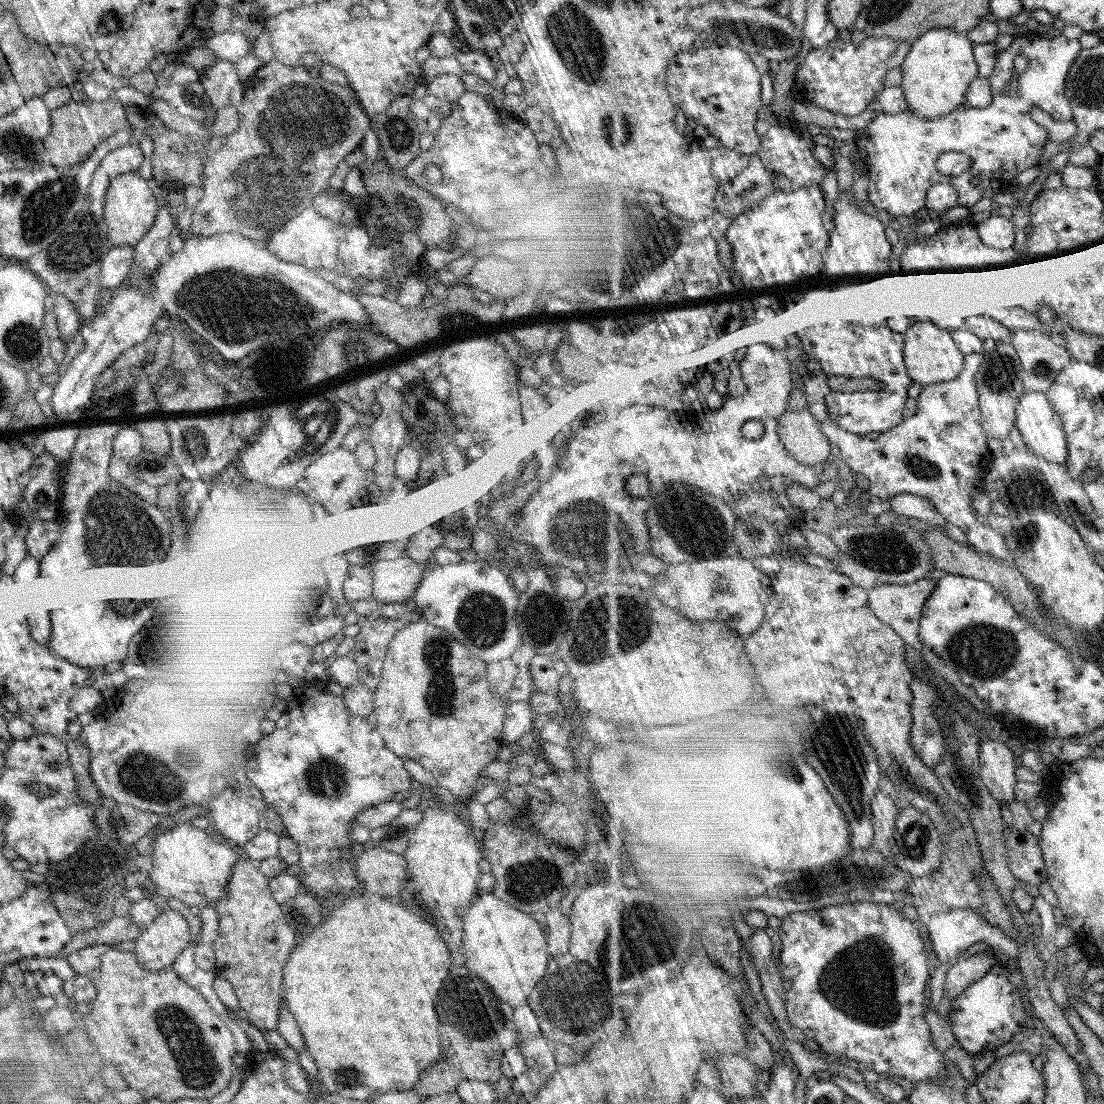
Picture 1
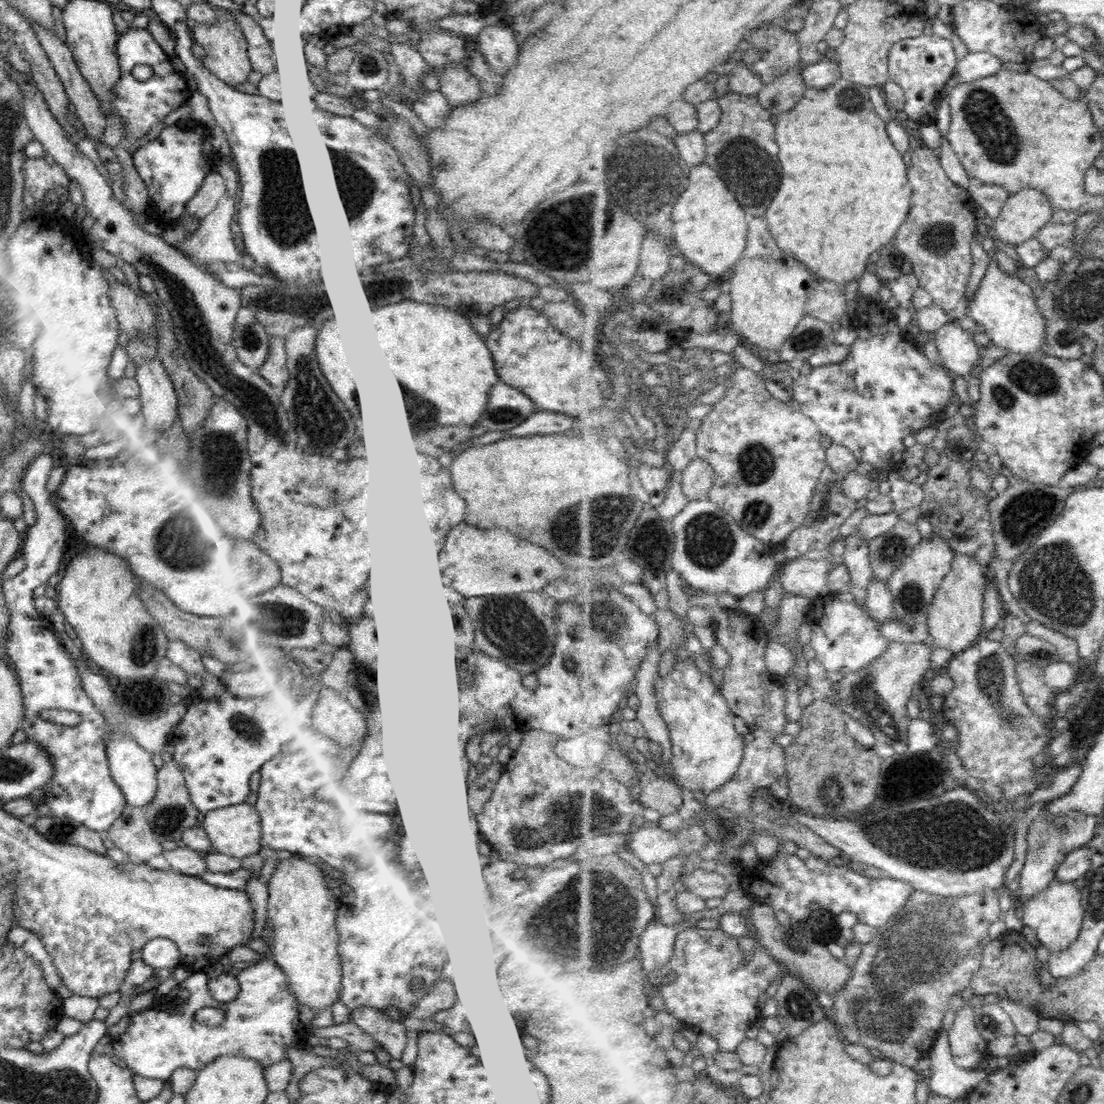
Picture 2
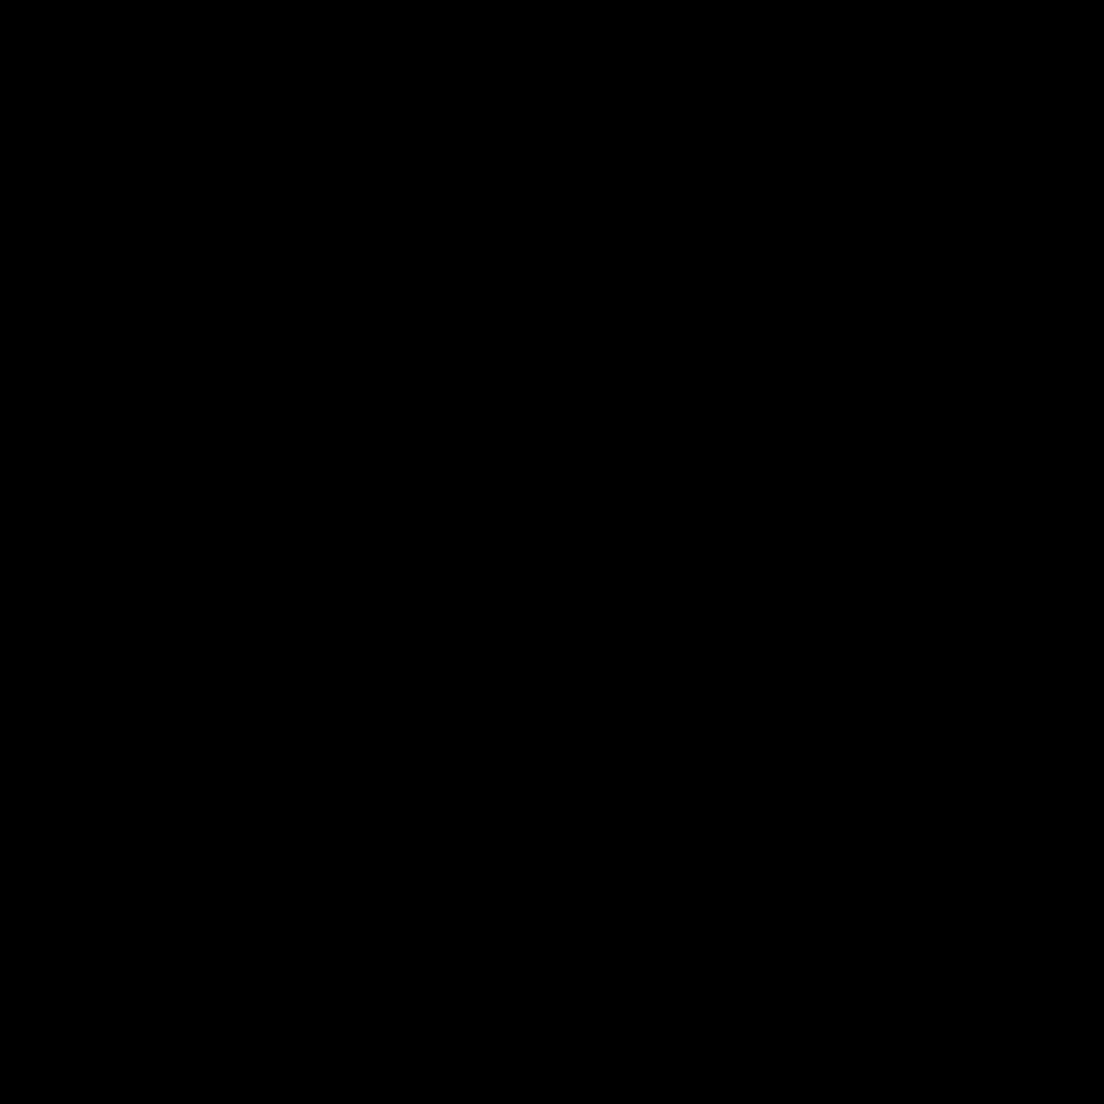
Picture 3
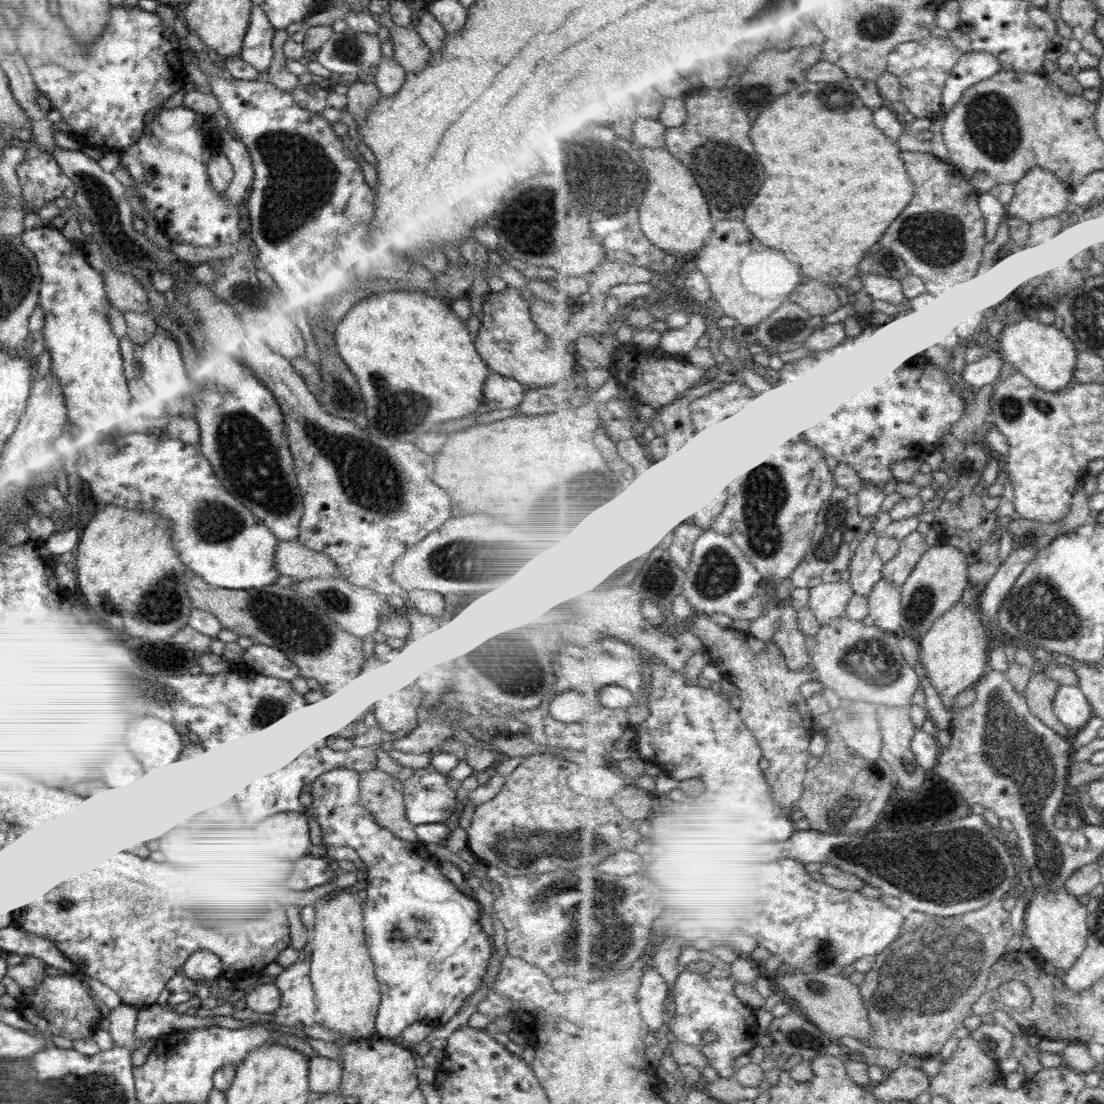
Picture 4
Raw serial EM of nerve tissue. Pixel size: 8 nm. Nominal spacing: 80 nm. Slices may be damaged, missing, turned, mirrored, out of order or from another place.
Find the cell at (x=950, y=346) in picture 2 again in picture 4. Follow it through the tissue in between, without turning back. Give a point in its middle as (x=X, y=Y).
(x=987, y=370)

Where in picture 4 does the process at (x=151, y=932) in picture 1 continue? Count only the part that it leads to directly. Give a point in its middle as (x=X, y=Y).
(x=1041, y=194)

